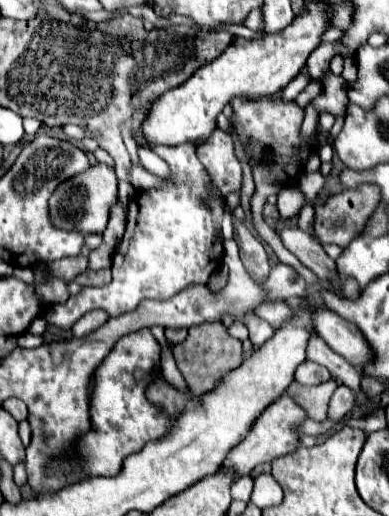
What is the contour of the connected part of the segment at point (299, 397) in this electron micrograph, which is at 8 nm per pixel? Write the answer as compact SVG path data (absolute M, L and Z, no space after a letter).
M327 380L319 386L301 386L299 382L293 382L289 386L287 394L291 394L307 410L307 416L311 420L323 422L327 418L329 400L331 400L335 388L337 388L335 380Z

